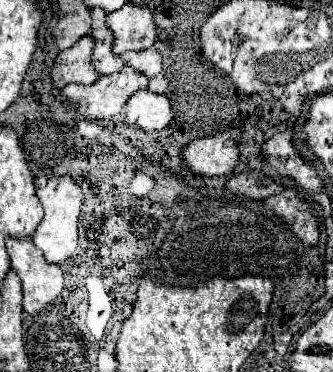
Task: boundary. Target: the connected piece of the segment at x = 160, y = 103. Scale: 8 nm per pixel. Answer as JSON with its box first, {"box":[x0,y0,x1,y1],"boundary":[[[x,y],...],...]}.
{"box":[126,89,172,131],"boundary":[[[142,89],[134,93],[126,105],[126,119],[128,123],[144,129],[156,131],[164,129],[172,121],[170,99],[166,95],[158,95],[150,89]]]}

